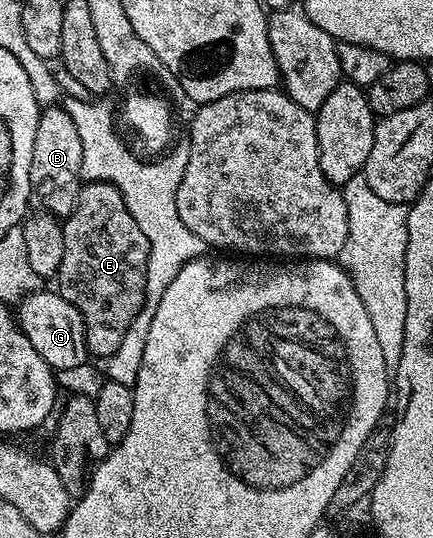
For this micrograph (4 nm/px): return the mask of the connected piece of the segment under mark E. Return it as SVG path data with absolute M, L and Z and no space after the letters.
M87 181L78 193L74 211L62 222L64 232L64 260L56 275L57 293L75 306L84 320L86 329L86 353L91 359L105 360L116 352L116 347L124 340L129 326L134 323L146 295L146 269L150 259L150 242L140 232L140 224L132 220L128 204L116 187L107 182Z

